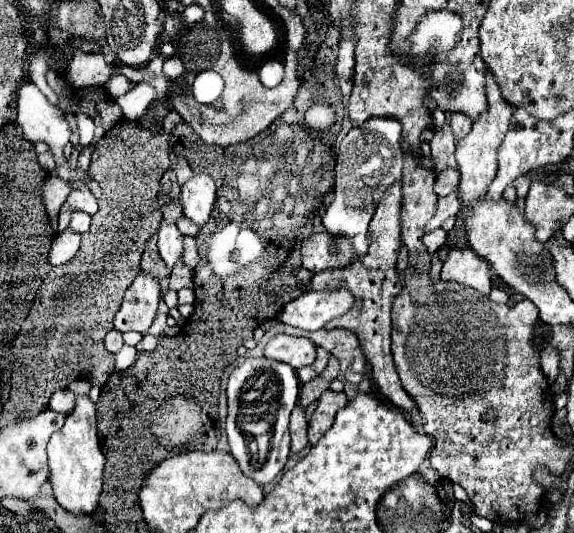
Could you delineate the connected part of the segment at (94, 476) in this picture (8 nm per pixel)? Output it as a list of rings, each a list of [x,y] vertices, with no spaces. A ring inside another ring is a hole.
[[[87,395],[77,397],[73,413],[65,419],[65,425],[51,437],[47,445],[47,455],[51,469],[49,481],[53,485],[53,495],[57,503],[73,515],[93,513],[103,489],[105,455],[101,453],[95,427],[95,403]]]

